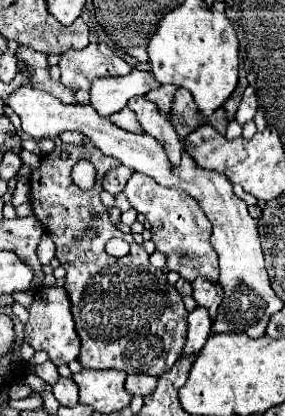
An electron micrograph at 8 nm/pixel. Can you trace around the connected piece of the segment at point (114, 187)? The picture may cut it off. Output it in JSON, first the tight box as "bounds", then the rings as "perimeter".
{"bounds":[102,165,134,195],"perimeter":[[[118,165],[118,167],[110,169],[110,171],[104,175],[104,183],[102,183],[104,191],[108,191],[108,193],[112,193],[112,195],[124,191],[124,185],[126,185],[126,181],[130,179],[132,173],[134,173],[134,171],[128,169],[128,167],[124,167],[124,165]]]}

